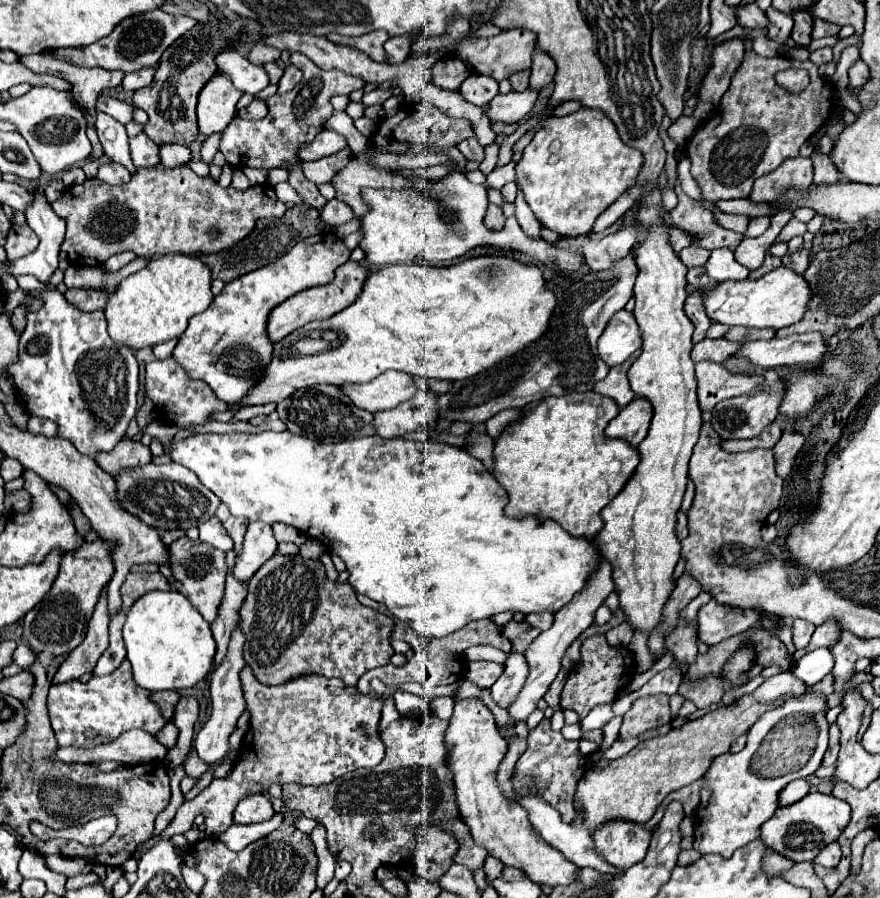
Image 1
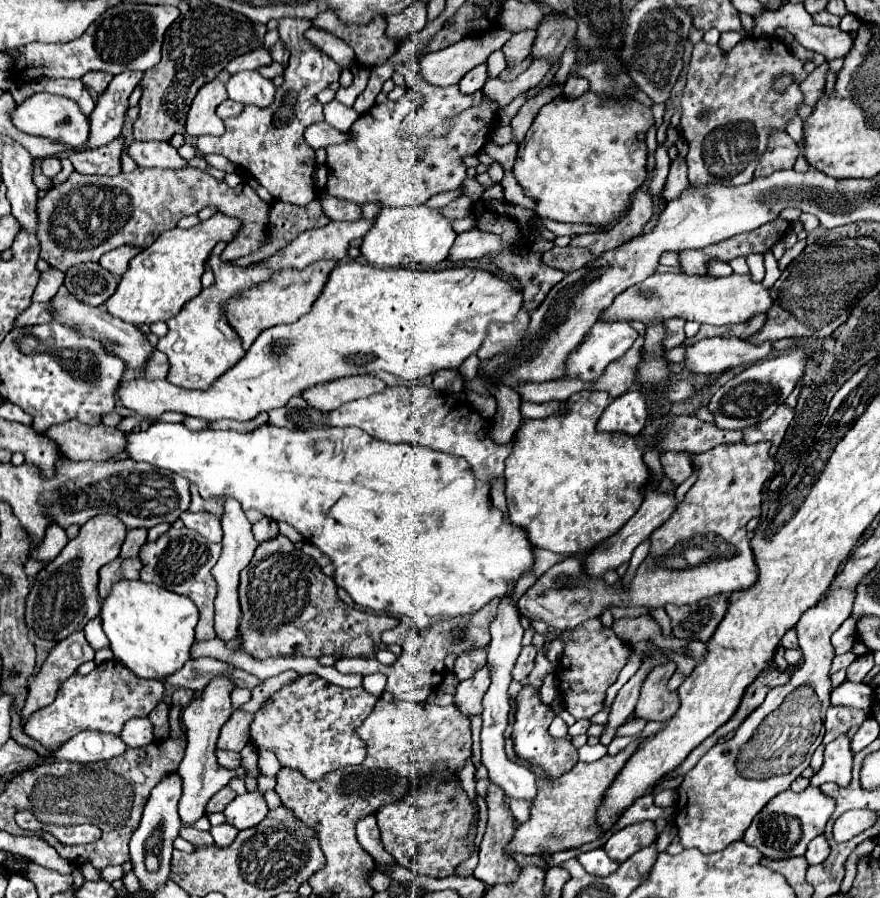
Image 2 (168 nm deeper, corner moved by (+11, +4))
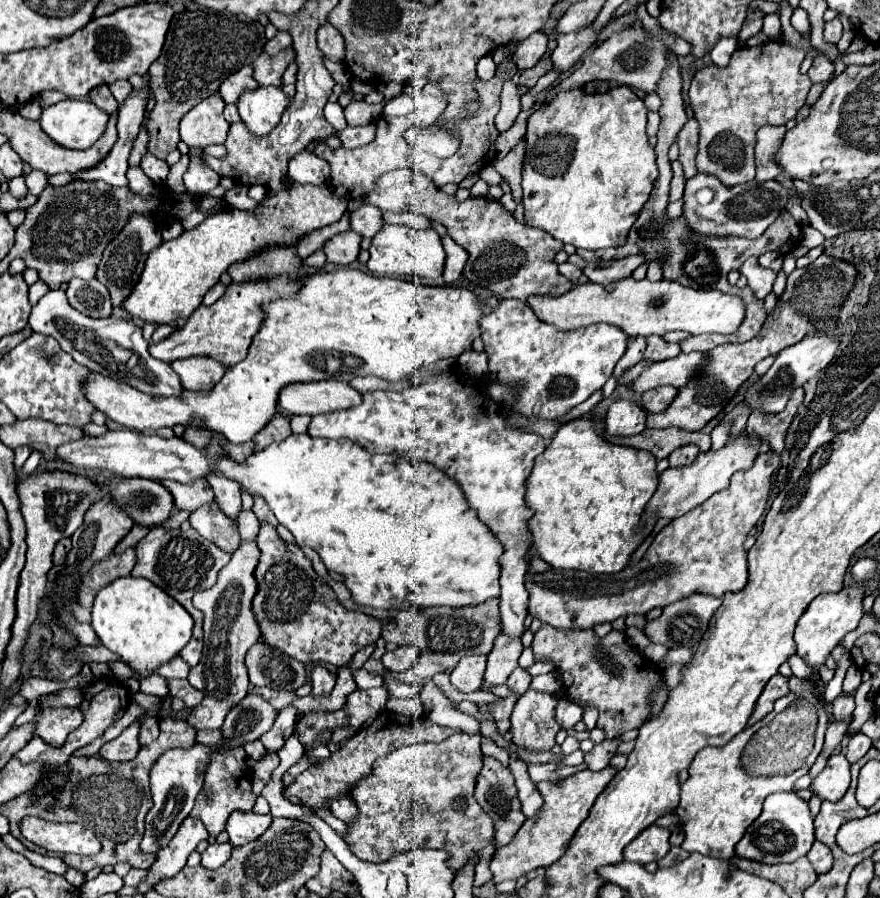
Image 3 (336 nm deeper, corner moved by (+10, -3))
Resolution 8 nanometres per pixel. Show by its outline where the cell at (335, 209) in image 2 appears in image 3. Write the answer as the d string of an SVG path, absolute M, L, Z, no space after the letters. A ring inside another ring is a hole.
M365 204L353 212L351 230L355 230L357 234L373 238L381 228L383 228L383 216L381 216L381 210L377 206Z

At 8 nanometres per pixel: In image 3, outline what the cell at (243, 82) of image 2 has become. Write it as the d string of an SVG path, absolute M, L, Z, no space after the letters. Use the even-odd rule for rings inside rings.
M257 88L241 96L239 116L251 134L267 136L281 122L289 106L291 98L287 98L281 88Z

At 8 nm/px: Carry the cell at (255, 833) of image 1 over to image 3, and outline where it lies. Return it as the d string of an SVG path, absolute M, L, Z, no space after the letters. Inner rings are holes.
M211 844L203 854L201 854L201 866L215 870L221 868L225 864L225 860L229 858L231 852L231 844Z

